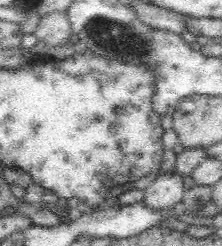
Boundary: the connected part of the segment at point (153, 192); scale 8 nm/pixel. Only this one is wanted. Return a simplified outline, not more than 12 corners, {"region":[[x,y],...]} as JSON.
{"region":[[174,171],[156,177],[142,202],[155,210],[174,208],[185,194]]}

